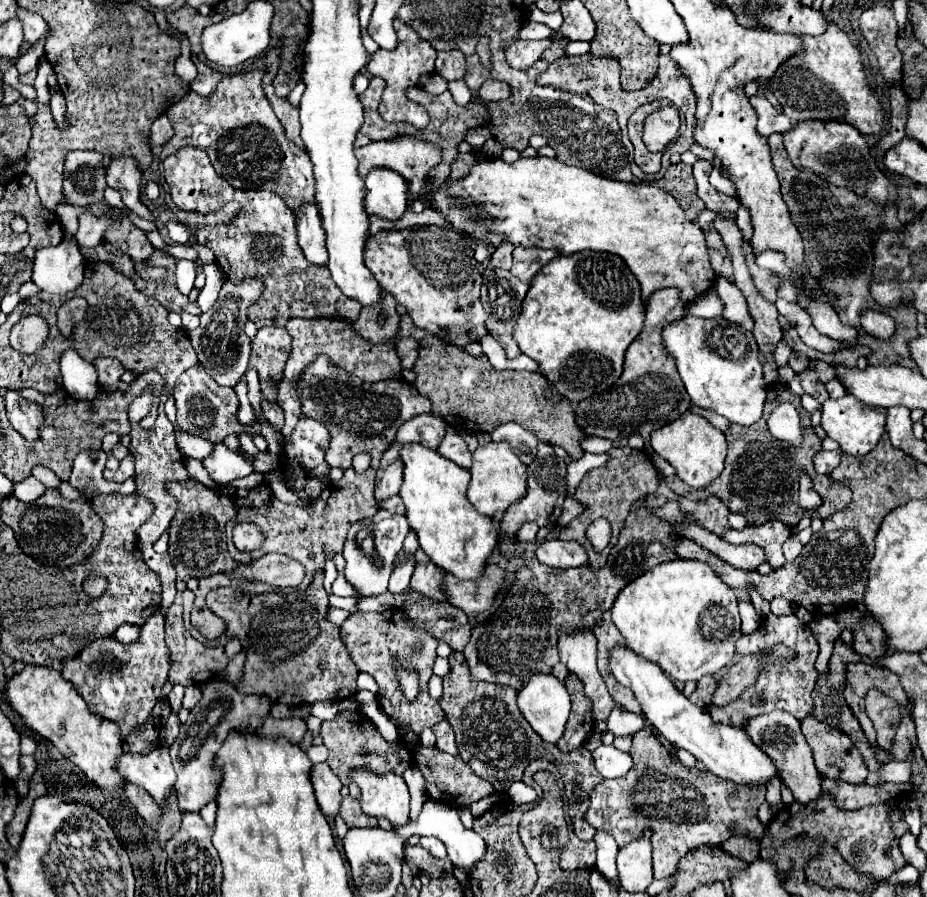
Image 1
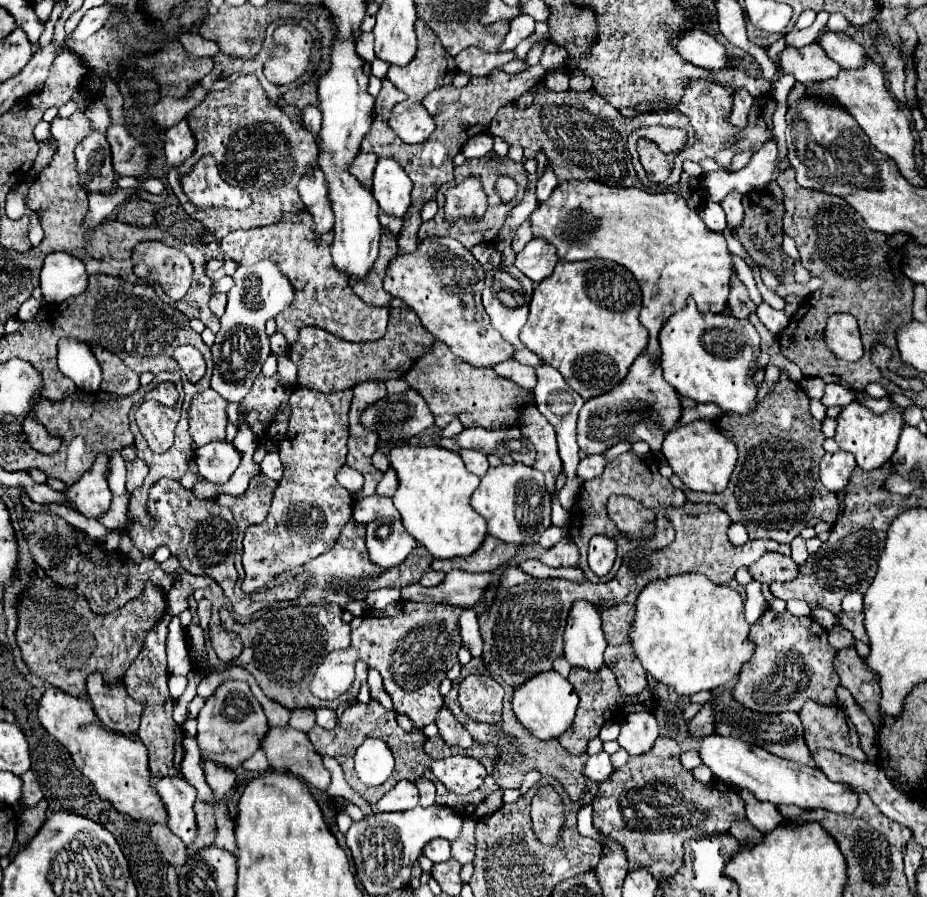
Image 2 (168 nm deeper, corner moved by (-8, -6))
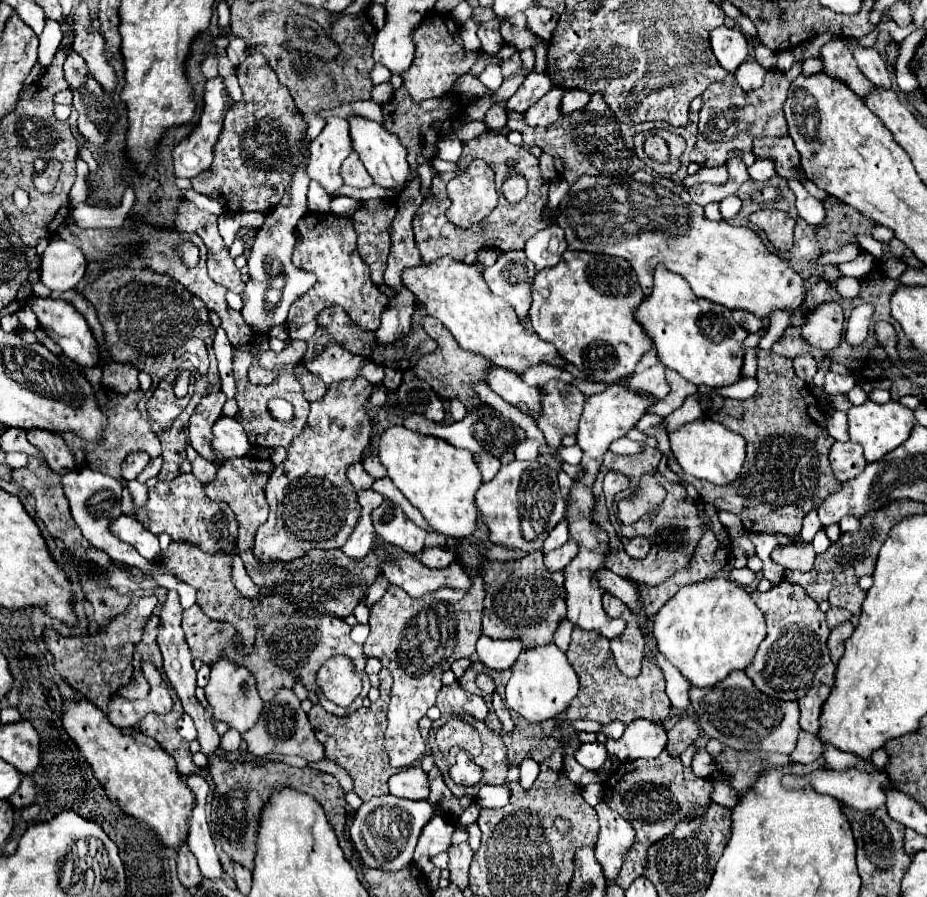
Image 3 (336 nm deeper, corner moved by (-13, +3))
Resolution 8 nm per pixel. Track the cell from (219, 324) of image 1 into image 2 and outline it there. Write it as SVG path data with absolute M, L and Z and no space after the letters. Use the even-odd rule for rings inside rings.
M262 260L254 266L240 266L234 274L234 282L234 288L228 292L226 312L220 318L222 328L212 346L212 390L228 402L240 402L250 392L256 376L260 376L262 364L270 356L266 322L284 312L292 304L296 292L294 284L280 272L274 260Z

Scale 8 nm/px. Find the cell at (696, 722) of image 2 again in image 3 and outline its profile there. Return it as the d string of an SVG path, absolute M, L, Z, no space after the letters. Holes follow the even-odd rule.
M681 717L681 721L679 721L671 731L667 731L667 735L669 735L667 751L673 753L673 757L681 755L687 745L691 745L691 743L697 741L699 733L701 733L701 729L699 729L699 725L695 723L695 719L691 719L691 717Z

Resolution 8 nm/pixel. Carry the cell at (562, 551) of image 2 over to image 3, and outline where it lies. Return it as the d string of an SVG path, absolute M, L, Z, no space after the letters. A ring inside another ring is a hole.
M569 539L563 547L545 553L545 567L549 571L557 571L557 569L565 569L565 565L577 555L577 543L573 539Z

